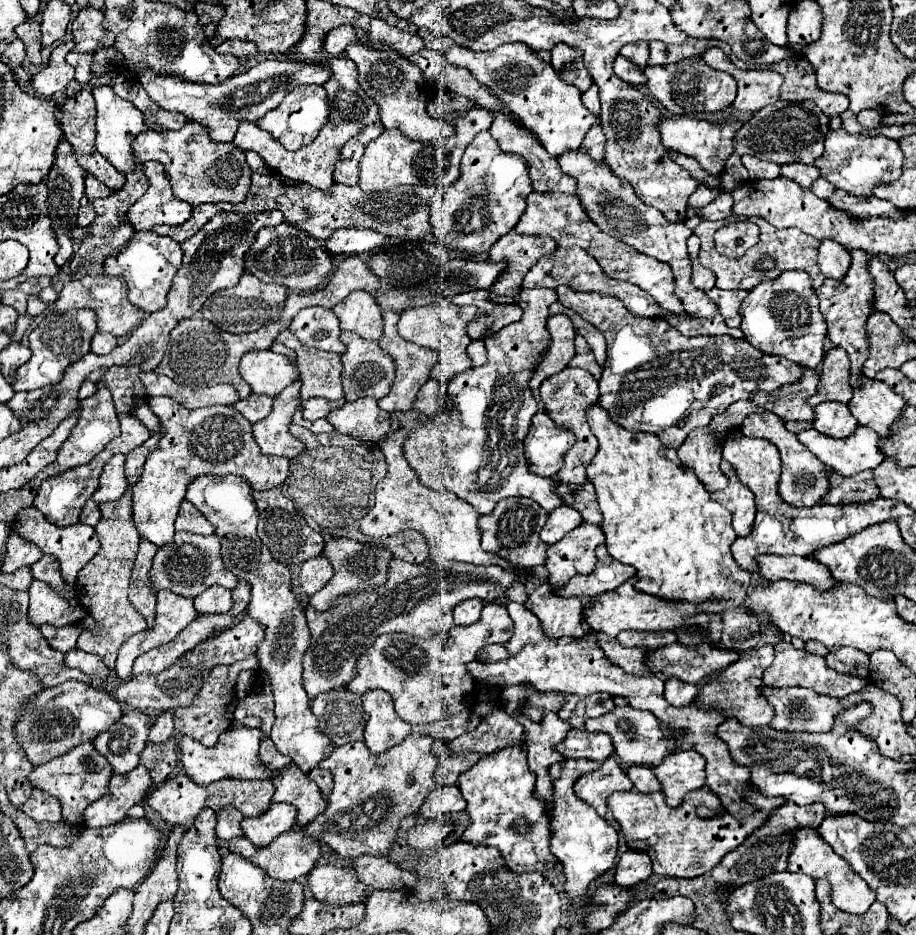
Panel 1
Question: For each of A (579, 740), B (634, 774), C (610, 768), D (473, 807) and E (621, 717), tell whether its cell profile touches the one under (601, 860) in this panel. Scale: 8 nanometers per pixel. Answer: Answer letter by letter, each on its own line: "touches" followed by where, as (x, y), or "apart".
A: touches (582, 758)
B: apart
C: touches (583, 799)
D: touches (549, 838)
E: apart

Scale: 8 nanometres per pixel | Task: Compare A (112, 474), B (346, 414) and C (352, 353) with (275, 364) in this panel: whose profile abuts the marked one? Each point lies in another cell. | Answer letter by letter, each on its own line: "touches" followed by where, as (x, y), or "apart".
A: apart
B: apart
C: apart

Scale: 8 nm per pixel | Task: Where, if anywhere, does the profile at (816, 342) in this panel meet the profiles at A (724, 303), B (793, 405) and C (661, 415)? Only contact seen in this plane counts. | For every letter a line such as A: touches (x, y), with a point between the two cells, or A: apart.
A: touches (740, 307)
B: touches (808, 367)
C: touches (770, 353)

